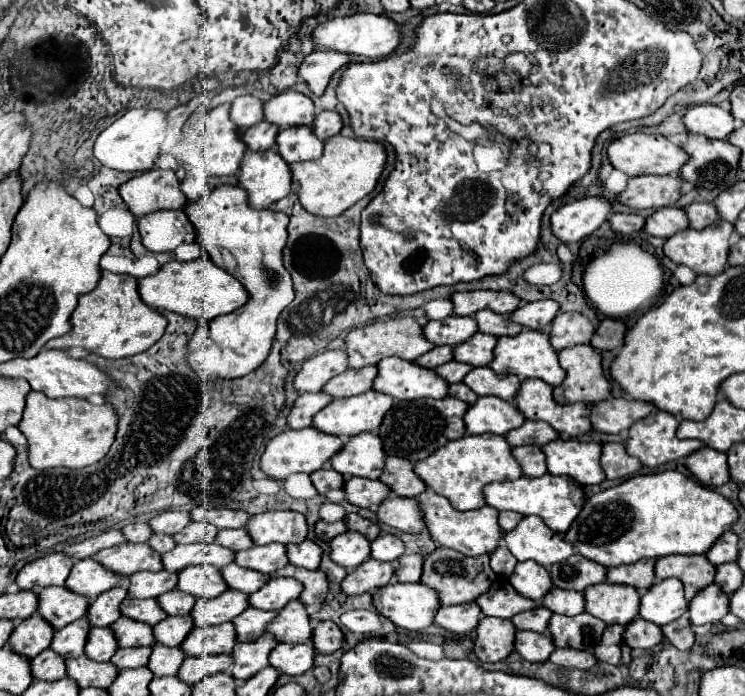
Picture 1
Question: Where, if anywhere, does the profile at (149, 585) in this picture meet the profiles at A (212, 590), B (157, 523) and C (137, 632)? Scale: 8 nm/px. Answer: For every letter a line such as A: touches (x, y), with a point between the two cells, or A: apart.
A: touches (176, 580)
B: apart
C: apart

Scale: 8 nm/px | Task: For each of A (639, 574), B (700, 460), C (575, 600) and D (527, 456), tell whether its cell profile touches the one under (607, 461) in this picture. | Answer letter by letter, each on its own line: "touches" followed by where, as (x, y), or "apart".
A: apart
B: apart
C: apart
D: apart

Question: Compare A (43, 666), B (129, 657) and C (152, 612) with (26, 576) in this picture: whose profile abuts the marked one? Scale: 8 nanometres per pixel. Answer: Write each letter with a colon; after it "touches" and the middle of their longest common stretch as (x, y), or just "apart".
A: apart
B: apart
C: apart

